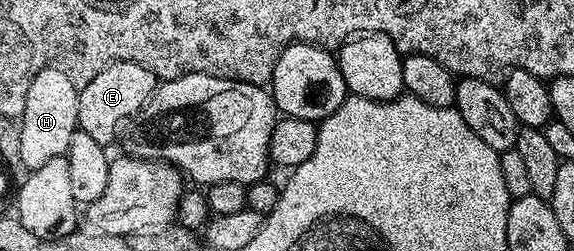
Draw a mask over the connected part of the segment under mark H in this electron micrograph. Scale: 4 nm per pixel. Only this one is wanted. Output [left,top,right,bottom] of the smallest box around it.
[20,65,80,171]

